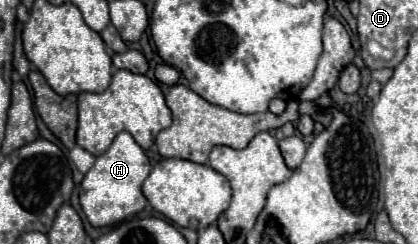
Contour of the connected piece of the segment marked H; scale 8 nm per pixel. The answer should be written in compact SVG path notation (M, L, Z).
M120 132L112 146L96 158L96 164L84 176L80 184L80 204L94 228L104 228L126 220L128 216L138 214L146 206L146 198L142 194L142 182L150 174L150 162L144 150L134 142L128 132Z

